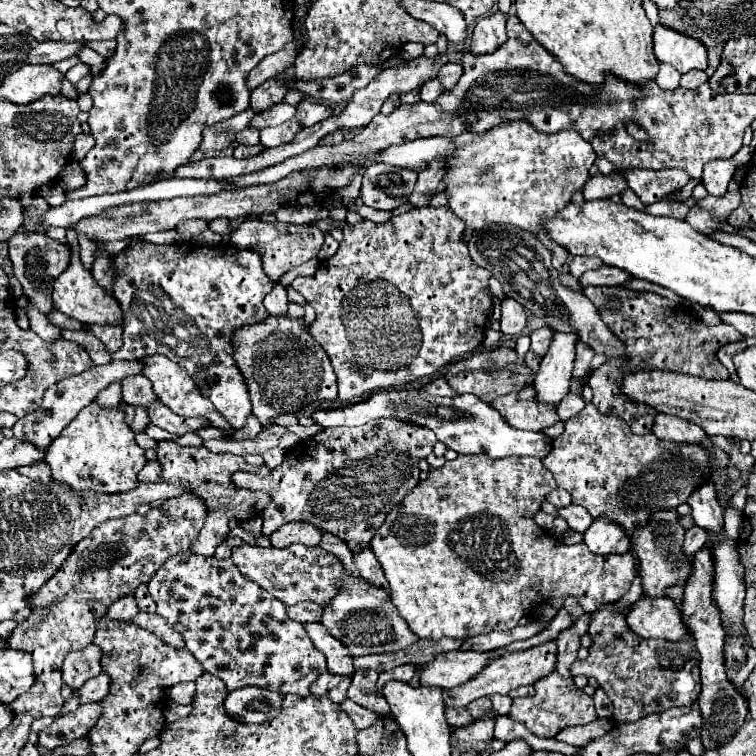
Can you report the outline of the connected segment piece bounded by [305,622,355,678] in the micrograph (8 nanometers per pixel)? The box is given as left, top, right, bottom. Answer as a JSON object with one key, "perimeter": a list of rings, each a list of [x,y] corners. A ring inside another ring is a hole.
{"perimeter":[[[311,624],[305,626],[309,638],[315,642],[315,648],[321,650],[327,656],[327,670],[331,674],[339,674],[339,676],[353,676],[355,674],[355,666],[353,666],[353,656],[349,654],[349,650],[337,640],[333,638],[327,628],[323,624]]]}

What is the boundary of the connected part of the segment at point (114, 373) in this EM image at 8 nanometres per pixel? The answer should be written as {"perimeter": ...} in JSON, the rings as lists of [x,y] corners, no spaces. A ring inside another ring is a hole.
{"perimeter":[[[113,360],[105,366],[91,366],[89,370],[83,370],[81,374],[55,382],[55,386],[51,386],[51,390],[47,390],[47,394],[43,396],[39,410],[35,410],[35,414],[27,414],[21,420],[17,420],[17,424],[13,426],[15,438],[23,442],[31,442],[39,450],[45,450],[61,434],[63,426],[67,426],[67,422],[71,422],[71,418],[75,418],[81,408],[89,406],[103,388],[107,388],[111,382],[119,382],[127,376],[135,376],[141,372],[143,372],[141,360]]]}

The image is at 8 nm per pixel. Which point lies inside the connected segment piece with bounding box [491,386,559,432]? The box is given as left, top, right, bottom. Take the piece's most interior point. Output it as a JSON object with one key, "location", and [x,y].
{"location":[520,410]}

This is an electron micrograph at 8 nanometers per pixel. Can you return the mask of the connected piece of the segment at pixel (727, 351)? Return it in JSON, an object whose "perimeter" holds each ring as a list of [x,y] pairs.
{"perimeter":[[[727,344],[727,346],[723,346],[723,348],[719,348],[719,352],[717,352],[717,358],[721,360],[721,364],[729,370],[729,374],[731,374],[731,380],[733,382],[737,382],[737,378],[735,378],[735,366],[733,366],[733,362],[731,362],[731,358],[733,358],[733,352],[735,350],[731,350],[731,346]]]}

